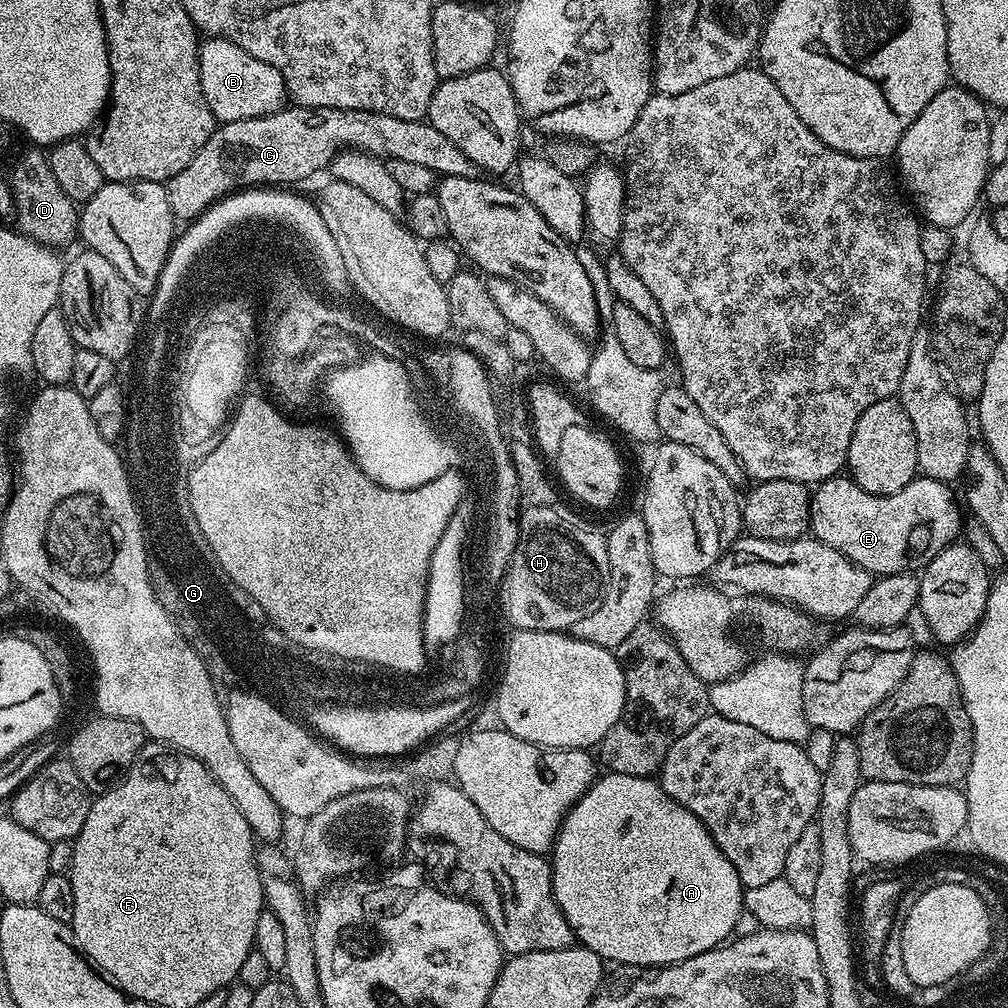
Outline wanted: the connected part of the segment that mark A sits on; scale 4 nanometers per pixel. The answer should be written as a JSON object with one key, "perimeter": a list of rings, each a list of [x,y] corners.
{"perimeter":[[[608,772],[593,782],[565,814],[564,821],[560,823],[560,832],[556,835],[556,843],[553,844],[550,853],[550,863],[552,866],[552,896],[556,899],[556,904],[565,916],[566,922],[572,927],[575,939],[583,947],[597,952],[601,960],[605,962],[613,960],[614,963],[620,964],[616,966],[639,966],[648,970],[653,966],[680,964],[698,954],[709,952],[711,948],[721,947],[737,931],[735,930],[736,923],[739,922],[744,908],[745,887],[741,884],[734,866],[730,866],[726,854],[718,850],[706,826],[702,826],[702,822],[694,818],[694,814],[690,814],[686,806],[674,802],[670,794],[663,792],[655,779],[647,776]]]}

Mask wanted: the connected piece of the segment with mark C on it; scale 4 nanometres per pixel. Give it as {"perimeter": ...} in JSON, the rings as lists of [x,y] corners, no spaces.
{"perimeter":[[[285,106],[274,114],[220,124],[210,134],[206,146],[202,146],[202,150],[198,150],[198,154],[190,158],[190,166],[178,170],[178,174],[174,174],[174,178],[166,182],[170,210],[177,221],[191,222],[212,204],[237,190],[251,189],[253,186],[296,186],[294,184],[299,180],[308,180],[323,168],[325,171],[341,150],[355,150],[388,160],[414,162],[426,166],[440,178],[457,176],[475,180],[482,172],[477,164],[466,158],[466,154],[462,154],[462,150],[458,150],[458,146],[454,146],[454,142],[450,142],[450,138],[446,138],[446,134],[441,134],[427,119],[394,118],[390,114],[378,114],[370,110]]]}

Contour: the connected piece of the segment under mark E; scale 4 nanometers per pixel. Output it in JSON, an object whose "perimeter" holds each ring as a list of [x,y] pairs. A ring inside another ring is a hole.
{"perimeter":[[[841,474],[831,476],[821,484],[815,485],[810,496],[808,506],[808,522],[810,532],[815,539],[821,540],[826,546],[834,546],[834,550],[841,552],[850,562],[862,566],[873,577],[893,576],[895,572],[909,571],[908,564],[919,565],[934,559],[946,546],[957,543],[962,536],[962,508],[956,505],[956,496],[949,485],[942,480],[935,480],[929,476],[917,475],[898,494],[875,496],[862,486],[852,481],[851,476]]]}

